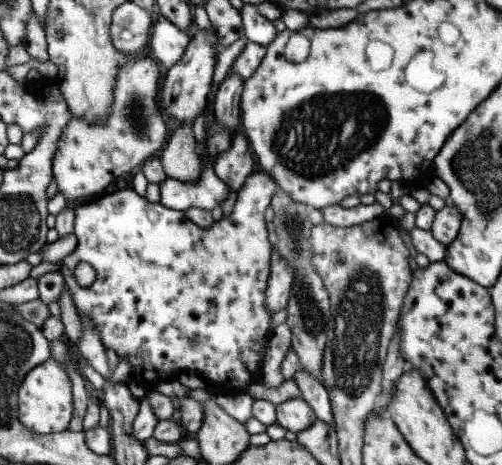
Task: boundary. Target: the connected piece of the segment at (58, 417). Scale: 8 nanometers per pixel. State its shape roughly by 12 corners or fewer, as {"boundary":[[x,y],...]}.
{"boundary":[[55,356],[26,375],[20,420],[43,435],[69,430],[73,384]]}

